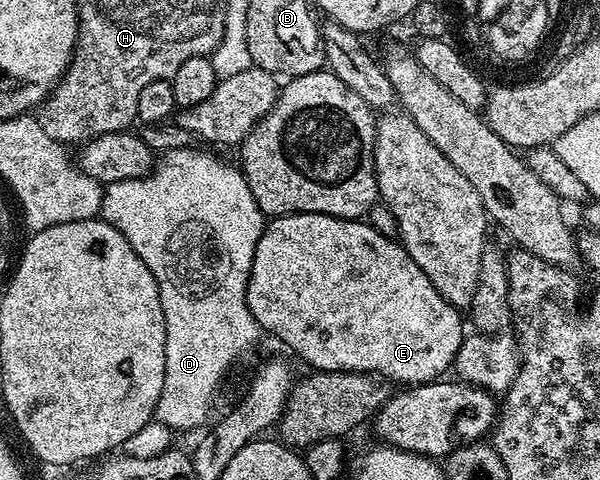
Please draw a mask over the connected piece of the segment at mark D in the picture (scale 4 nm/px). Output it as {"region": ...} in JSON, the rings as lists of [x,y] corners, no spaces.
{"region":[[[190,147],[166,151],[147,176],[110,183],[104,191],[103,206],[100,210],[102,219],[113,228],[117,228],[117,232],[121,232],[125,240],[129,240],[129,244],[133,244],[133,252],[137,252],[137,256],[145,260],[149,272],[153,272],[159,285],[161,308],[165,312],[165,388],[161,388],[161,400],[157,400],[154,421],[165,424],[173,432],[195,430],[198,426],[208,425],[207,417],[211,414],[211,405],[215,402],[215,393],[218,392],[223,377],[230,372],[231,365],[258,340],[259,334],[261,335],[261,328],[253,312],[249,312],[247,307],[247,281],[251,275],[257,240],[261,240],[263,235],[265,215],[257,200],[253,200],[253,192],[249,192],[249,184],[236,167],[234,169],[217,157],[197,149]]]}

